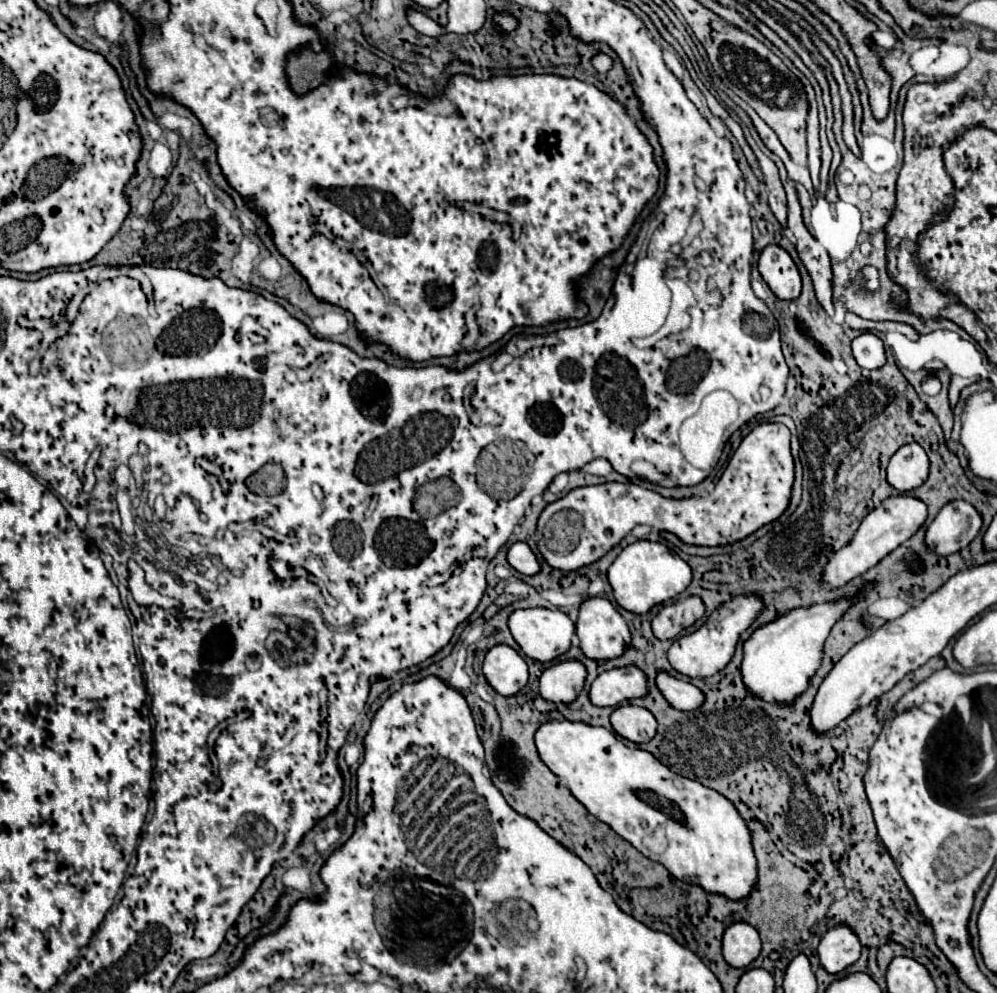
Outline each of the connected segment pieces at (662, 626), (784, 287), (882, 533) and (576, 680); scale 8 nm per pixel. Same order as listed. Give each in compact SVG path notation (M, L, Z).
M687 597L683 601L675 601L665 605L653 619L653 635L657 639L673 639L683 629L691 627L705 613L705 605L699 597Z
M767 245L759 257L759 273L779 299L797 299L801 295L801 275L791 255L779 245Z
M909 493L891 495L883 499L879 507L875 507L865 515L853 539L829 559L829 563L821 573L821 583L831 589L837 589L849 583L851 579L863 575L867 569L875 567L887 553L891 553L897 545L909 539L925 523L925 519L927 519L927 505Z
M559 661L547 667L541 675L539 693L547 701L573 701L577 693L581 693L585 683L587 669L581 661Z

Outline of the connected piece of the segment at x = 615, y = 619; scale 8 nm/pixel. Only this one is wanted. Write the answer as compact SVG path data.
M585 599L579 609L575 627L581 641L581 651L589 659L619 657L631 641L627 621L619 615L609 599Z

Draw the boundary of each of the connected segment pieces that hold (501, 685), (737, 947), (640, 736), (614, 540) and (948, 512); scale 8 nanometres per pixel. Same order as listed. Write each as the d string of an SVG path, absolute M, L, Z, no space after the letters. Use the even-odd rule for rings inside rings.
M495 645L483 661L483 675L499 695L515 695L527 683L527 663L509 645Z
M733 923L723 935L723 957L735 969L749 967L761 953L759 933L749 923Z
M629 703L619 705L611 713L611 725L621 737L633 743L647 743L655 737L657 731L657 719L653 717L653 713L645 707L637 707Z
M761 423L741 441L713 493L707 497L693 495L685 499L667 499L633 483L605 483L571 489L565 497L543 509L537 527L539 551L551 567L575 571L601 559L639 523L675 533L689 545L729 545L777 519L789 505L791 485L793 457L789 449L789 429L783 423ZM575 513L581 515L583 525L575 525Z
M955 499L947 503L927 527L925 543L939 555L951 555L965 549L977 537L981 527L981 513L971 503Z

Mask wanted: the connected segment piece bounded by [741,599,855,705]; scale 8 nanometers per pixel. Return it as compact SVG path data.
M841 599L835 603L801 607L757 629L751 635L751 639L745 641L743 645L745 655L743 655L741 671L747 691L757 697L765 697L765 701L791 705L793 699L807 689L809 679L819 669L823 643L833 623L849 609L849 605L853 605L853 601L855 599Z

